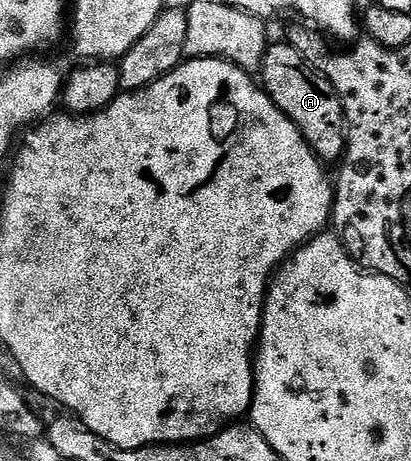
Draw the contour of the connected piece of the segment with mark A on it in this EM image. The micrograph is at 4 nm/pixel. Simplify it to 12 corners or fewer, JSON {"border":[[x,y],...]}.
{"border":[[286,40],[261,85],[324,164],[347,147],[333,84]]}

